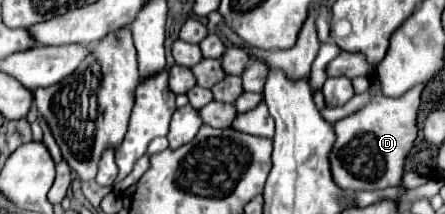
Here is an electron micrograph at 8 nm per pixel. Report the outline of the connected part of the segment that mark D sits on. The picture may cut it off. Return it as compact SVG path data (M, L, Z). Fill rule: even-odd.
M375 76L369 92L371 100L351 116L333 124L335 144L331 148L333 180L343 190L383 190L401 186L403 166L417 138L417 110L425 84L417 84L399 98L379 96L379 78Z

